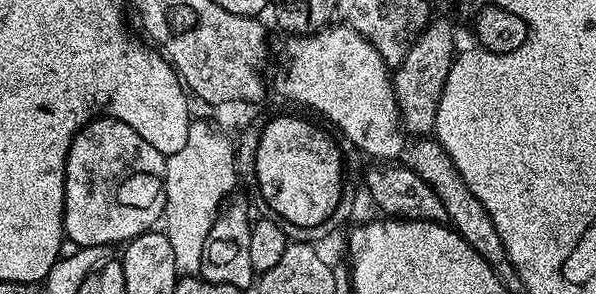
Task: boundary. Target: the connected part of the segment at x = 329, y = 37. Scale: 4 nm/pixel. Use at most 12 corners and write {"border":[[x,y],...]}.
{"border":[[359,33],[290,38],[277,79],[353,147],[397,161],[390,64]]}

